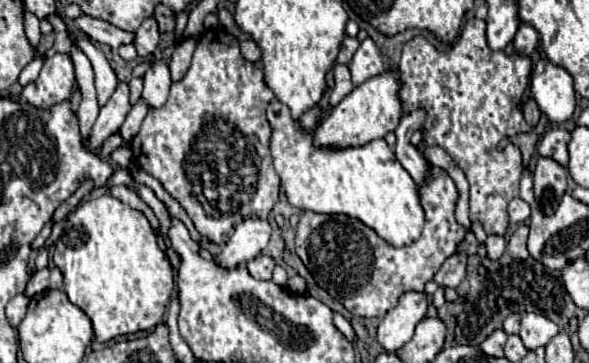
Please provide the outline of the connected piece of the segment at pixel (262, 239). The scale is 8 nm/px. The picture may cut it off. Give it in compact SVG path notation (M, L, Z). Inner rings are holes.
M246 219L236 227L236 231L228 239L226 247L218 255L212 255L208 250L202 248L200 255L207 260L212 259L222 269L234 269L238 265L252 261L268 245L270 233L272 233L272 229L270 229L268 221Z

